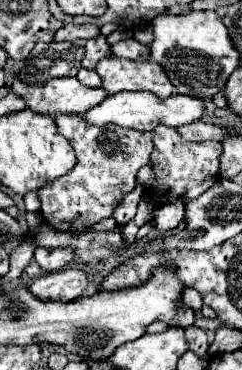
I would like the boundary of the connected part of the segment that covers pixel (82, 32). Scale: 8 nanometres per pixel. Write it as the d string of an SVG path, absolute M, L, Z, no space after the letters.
M64 25L54 39L58 41L74 41L74 39L94 39L100 35L100 27L96 25Z

